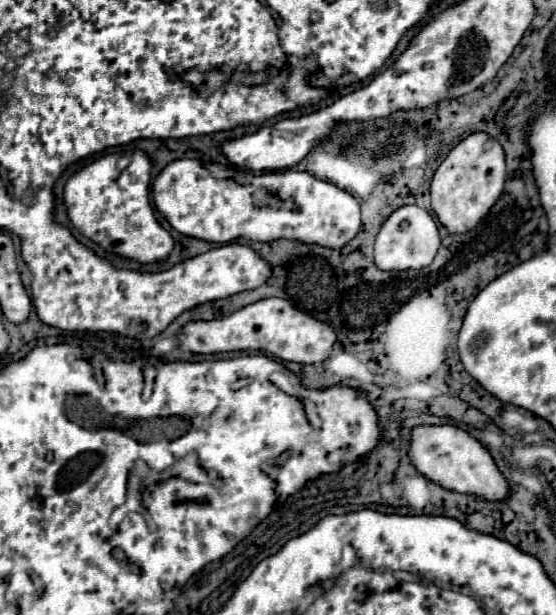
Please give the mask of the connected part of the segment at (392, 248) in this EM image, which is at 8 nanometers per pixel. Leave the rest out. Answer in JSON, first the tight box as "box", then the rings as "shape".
{"box":[375,205,441,270],"shape":[[[405,205],[398,208],[387,222],[381,226],[375,242],[375,264],[379,270],[419,270],[429,266],[441,246],[441,236],[435,224],[435,218],[416,205]]]}

